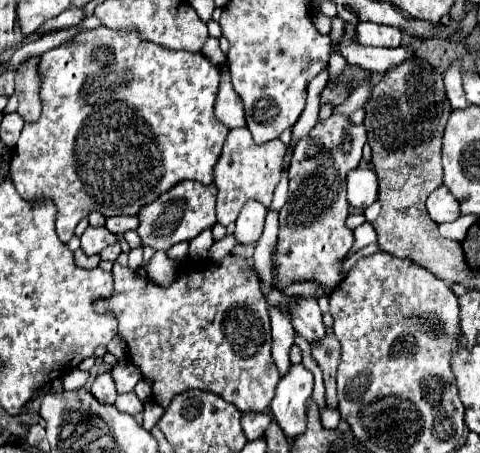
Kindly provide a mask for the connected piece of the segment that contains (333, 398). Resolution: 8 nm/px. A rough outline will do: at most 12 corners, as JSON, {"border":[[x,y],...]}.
{"border":[[333,334],[311,344],[325,380],[325,400],[337,408],[339,340]]}

